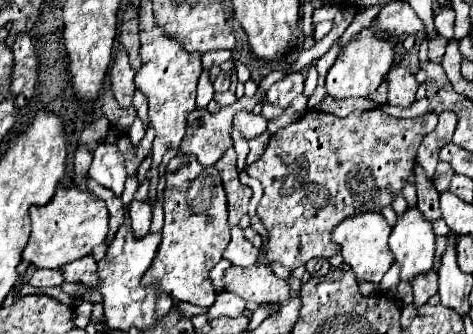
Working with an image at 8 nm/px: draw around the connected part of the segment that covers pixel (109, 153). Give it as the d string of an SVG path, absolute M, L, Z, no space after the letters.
M104 142L94 150L90 178L96 180L100 186L112 190L114 194L122 194L126 182L126 168L116 144Z

